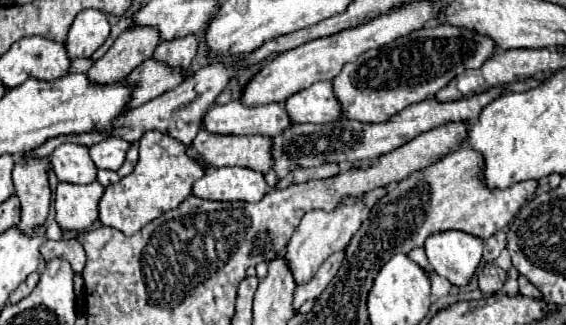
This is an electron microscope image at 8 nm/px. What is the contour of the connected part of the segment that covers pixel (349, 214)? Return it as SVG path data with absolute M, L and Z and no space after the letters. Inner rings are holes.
M379 187L375 191L369 191L365 193L363 197L359 197L355 203L351 205L337 205L337 209L333 211L323 211L323 209L315 209L315 211L309 211L303 219L301 219L301 225L297 227L297 231L293 233L291 241L287 243L287 253L285 257L289 259L289 267L293 271L293 277L297 283L307 283L315 273L317 269L321 267L321 263L333 255L335 251L343 251L347 247L347 243L351 241L351 237L355 235L355 231L361 227L363 219L367 219L371 207L383 197L387 195L387 189L385 187Z

